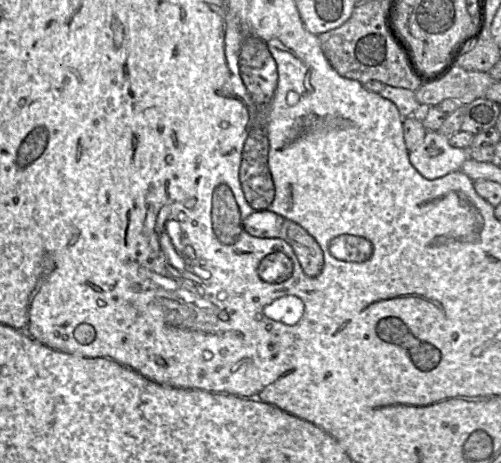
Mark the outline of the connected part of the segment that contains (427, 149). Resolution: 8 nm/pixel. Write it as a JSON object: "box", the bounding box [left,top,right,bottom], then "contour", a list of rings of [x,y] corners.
{"box":[409,131,469,179],"contour":[[[427,131],[422,144],[409,152],[410,162],[425,178],[437,179],[458,171],[469,157],[469,150],[452,147],[449,137]]]}

